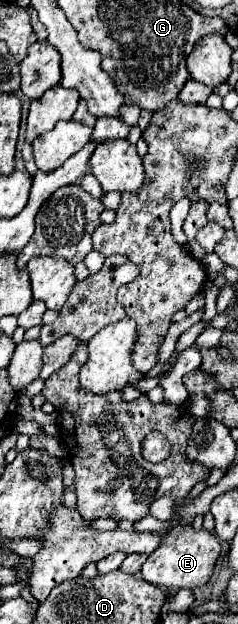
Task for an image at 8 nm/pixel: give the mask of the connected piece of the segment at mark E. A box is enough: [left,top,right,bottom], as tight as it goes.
[141,527,221,589]

